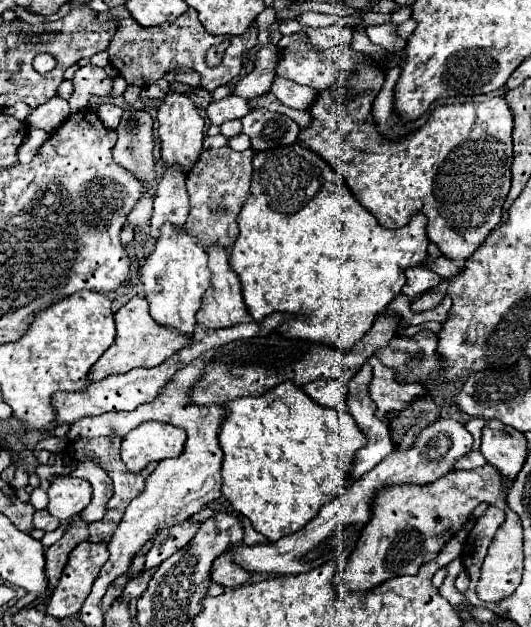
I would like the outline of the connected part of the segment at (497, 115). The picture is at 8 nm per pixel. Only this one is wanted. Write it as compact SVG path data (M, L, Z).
M363 66L349 80L351 88L359 92L359 98L337 100L331 90L321 92L315 104L309 108L313 122L307 130L299 134L299 142L309 146L313 152L321 154L321 158L325 158L325 162L329 162L333 170L337 170L337 174L343 178L355 200L361 202L383 228L401 228L409 224L413 214L423 212L429 220L429 240L439 246L441 254L449 260L465 260L501 222L501 208L511 188L513 114L503 96L491 98L481 104L469 102L437 106L421 130L407 136L407 140L389 142L377 132L371 116L371 102L375 94L381 90L383 80L383 68Z

